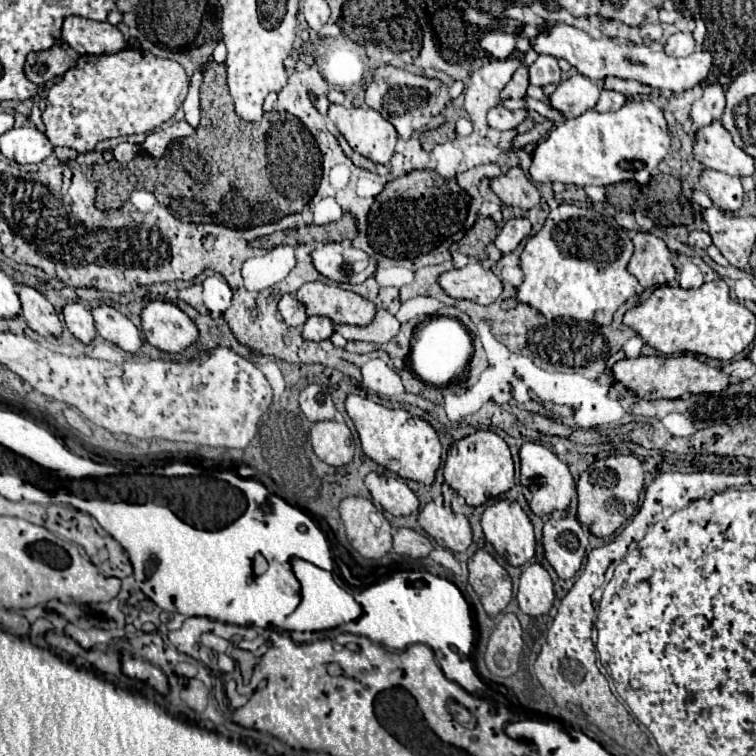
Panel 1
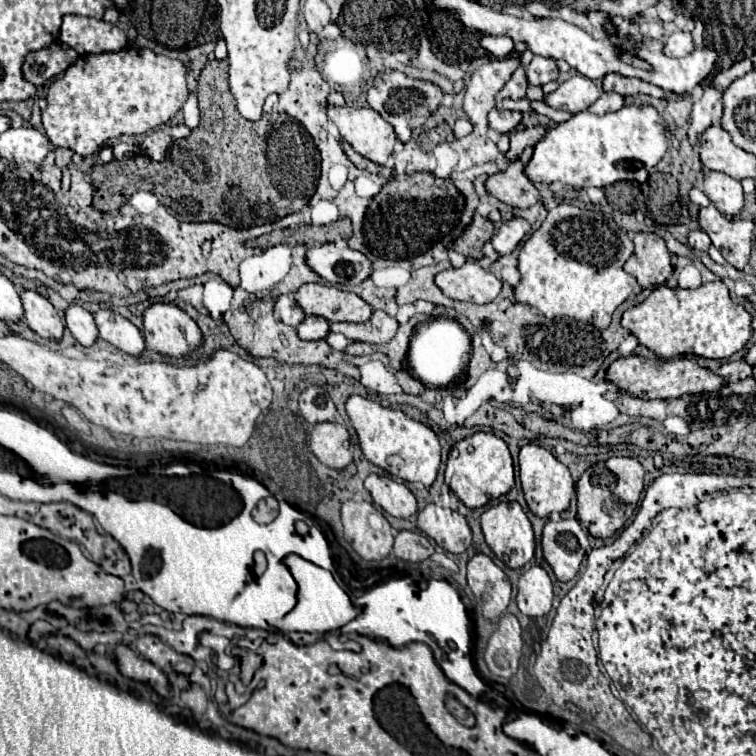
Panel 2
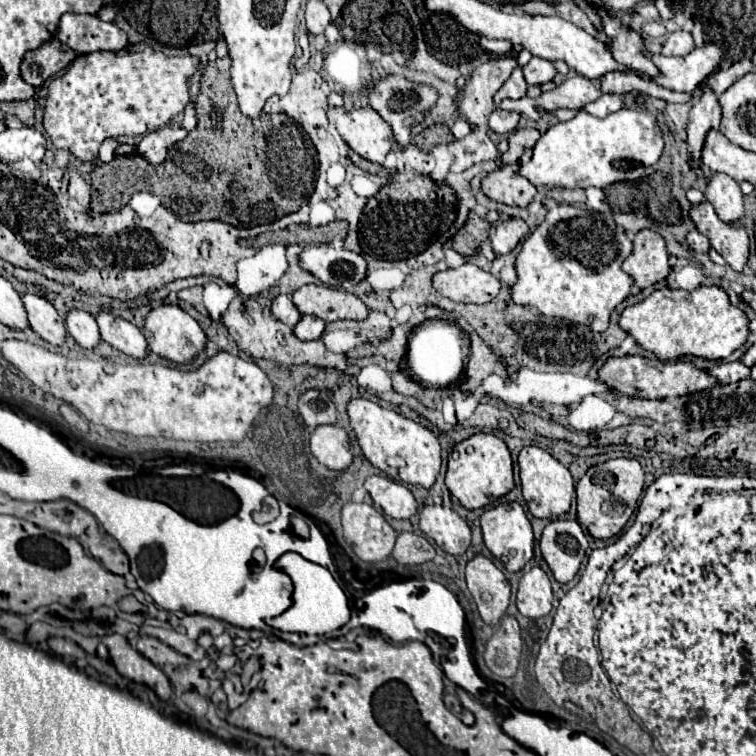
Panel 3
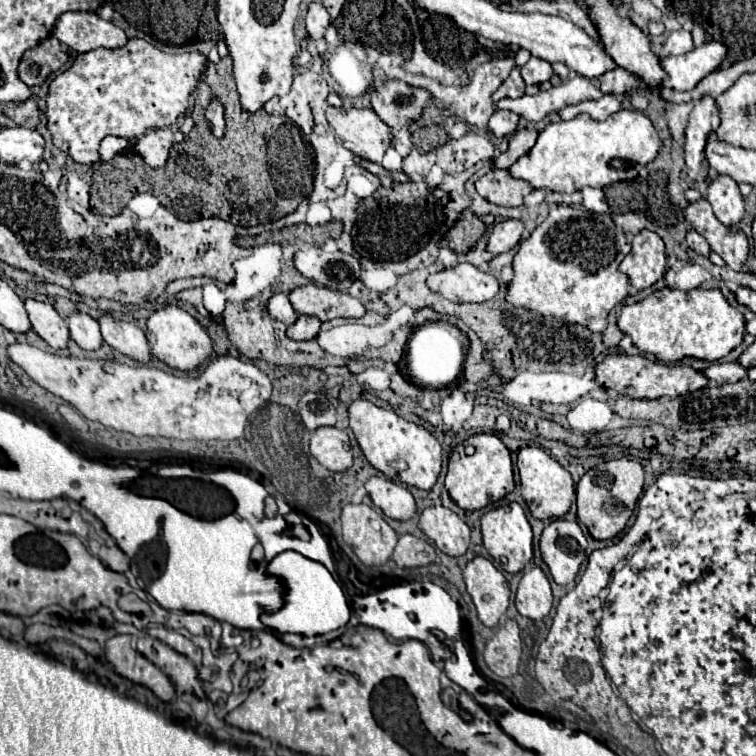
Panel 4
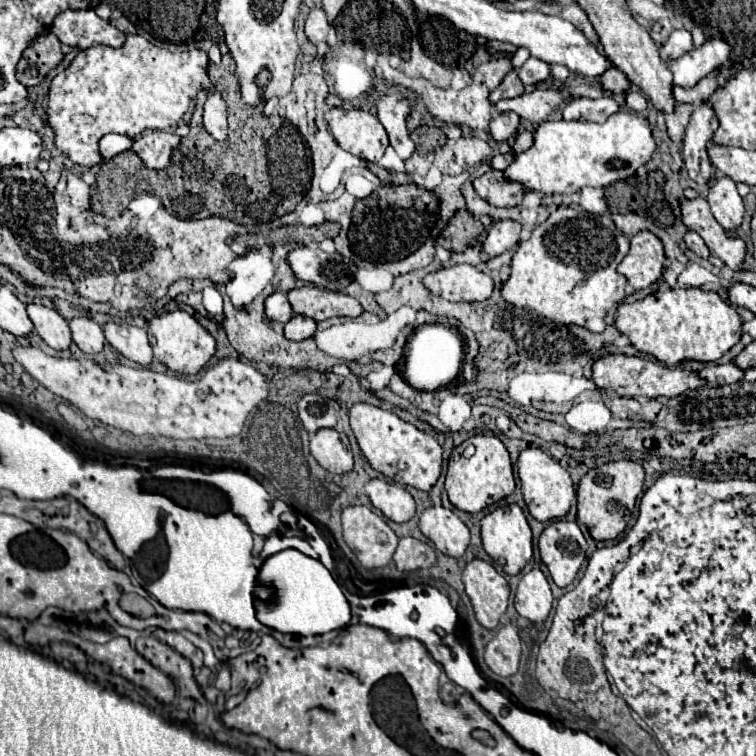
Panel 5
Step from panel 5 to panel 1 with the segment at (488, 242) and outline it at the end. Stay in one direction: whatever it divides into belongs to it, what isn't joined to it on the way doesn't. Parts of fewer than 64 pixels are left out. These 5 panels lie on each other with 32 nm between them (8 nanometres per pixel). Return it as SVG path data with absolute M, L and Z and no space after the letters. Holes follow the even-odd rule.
M510 218L498 232L498 238L494 242L494 246L502 252L502 254L510 254L512 250L516 250L516 246L530 234L532 224L526 218Z

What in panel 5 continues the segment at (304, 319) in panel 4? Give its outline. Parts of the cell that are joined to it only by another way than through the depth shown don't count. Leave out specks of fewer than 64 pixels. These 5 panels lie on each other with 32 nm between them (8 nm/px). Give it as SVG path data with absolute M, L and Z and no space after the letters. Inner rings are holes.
M296 314L286 326L284 326L284 336L288 340L306 340L312 338L316 334L316 326L318 322L308 318L308 316L300 316Z

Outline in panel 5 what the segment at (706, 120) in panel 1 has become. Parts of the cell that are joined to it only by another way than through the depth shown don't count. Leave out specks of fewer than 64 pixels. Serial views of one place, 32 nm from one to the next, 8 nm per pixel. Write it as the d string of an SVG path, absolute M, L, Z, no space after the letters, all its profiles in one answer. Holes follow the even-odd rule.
M702 100L692 112L692 118L684 136L684 148L682 148L688 176L698 184L706 184L712 176L712 164L706 154L706 148L716 128L718 128L716 112L708 104L708 100Z

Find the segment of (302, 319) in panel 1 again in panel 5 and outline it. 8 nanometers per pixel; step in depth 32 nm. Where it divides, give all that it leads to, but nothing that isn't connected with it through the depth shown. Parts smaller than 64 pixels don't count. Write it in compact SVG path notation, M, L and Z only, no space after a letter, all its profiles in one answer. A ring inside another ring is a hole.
M274 292L274 294L270 294L270 296L266 298L264 306L266 306L266 316L272 318L272 320L276 320L276 322L286 324L286 322L290 322L292 316L294 316L292 306L288 304L286 294L282 294L282 292Z

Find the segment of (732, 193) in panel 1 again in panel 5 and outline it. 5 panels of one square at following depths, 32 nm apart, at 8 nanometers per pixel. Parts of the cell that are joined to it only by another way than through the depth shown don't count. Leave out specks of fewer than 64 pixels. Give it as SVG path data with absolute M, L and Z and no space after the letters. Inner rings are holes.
M720 176L712 182L710 192L708 192L708 204L714 214L714 218L726 228L734 230L742 224L744 218L744 202L742 196L738 194L736 182L728 176Z

